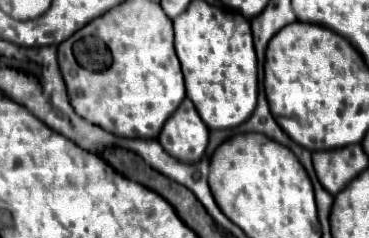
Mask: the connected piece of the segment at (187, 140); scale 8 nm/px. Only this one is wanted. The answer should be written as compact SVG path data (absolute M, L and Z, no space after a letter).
M183 99L175 113L165 121L157 139L163 149L173 157L179 157L179 161L197 163L209 143L209 129L203 125L195 105L189 99Z

